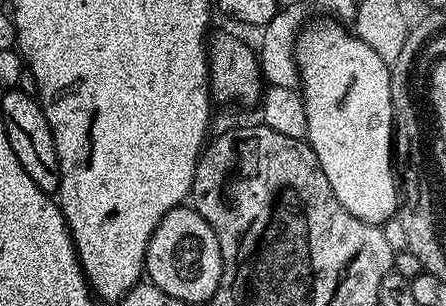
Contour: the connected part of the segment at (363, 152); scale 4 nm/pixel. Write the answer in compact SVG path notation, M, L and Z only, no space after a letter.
M318 18L307 23L294 47L298 63L300 93L307 114L305 139L312 146L332 194L356 218L382 226L399 211L400 184L396 179L396 165L392 159L394 147L394 116L391 65L386 64L367 42L356 36L349 27L330 18Z

